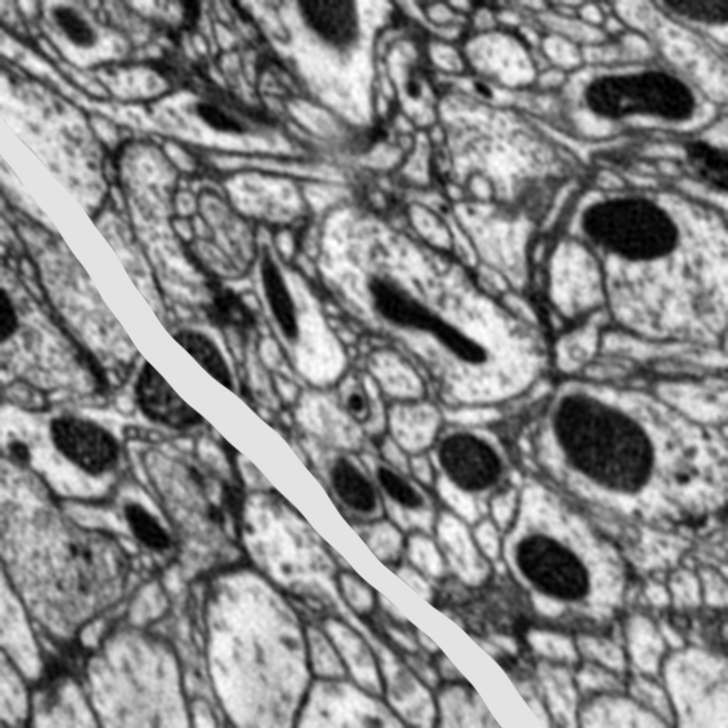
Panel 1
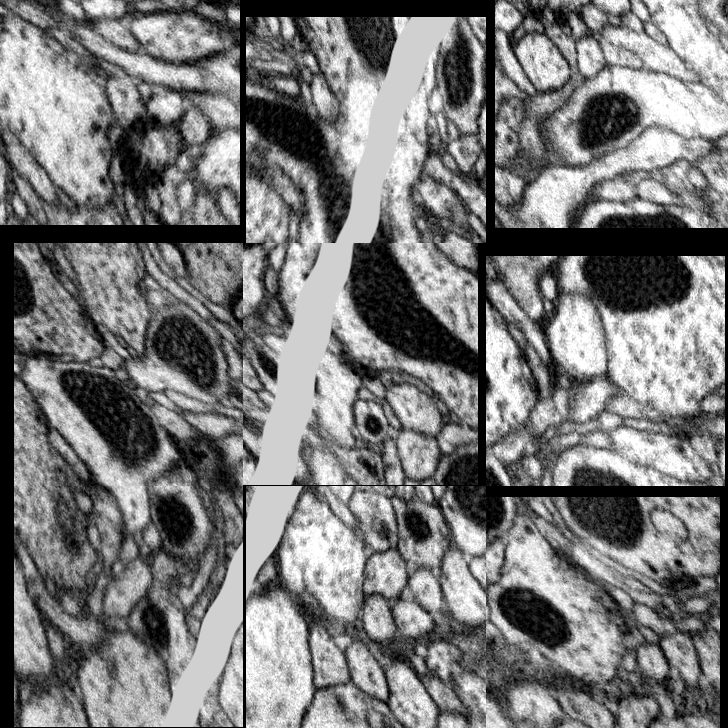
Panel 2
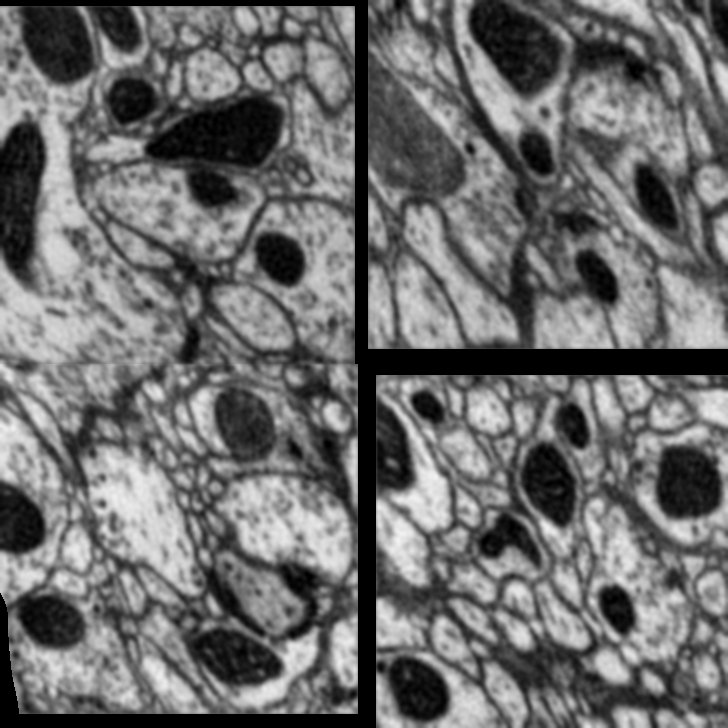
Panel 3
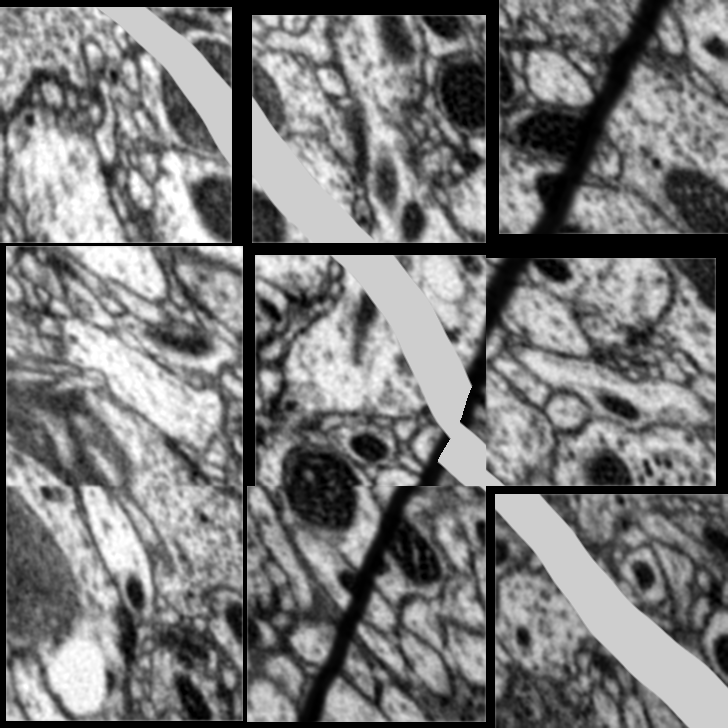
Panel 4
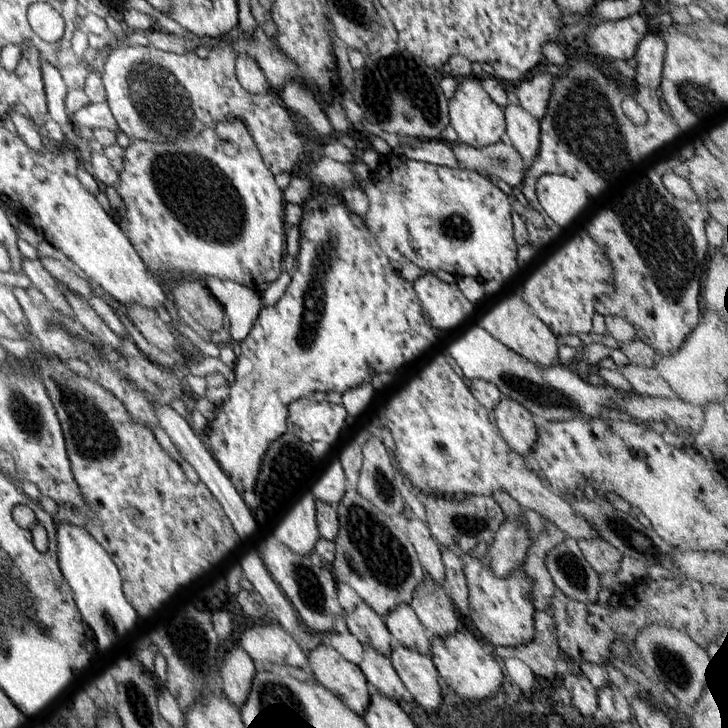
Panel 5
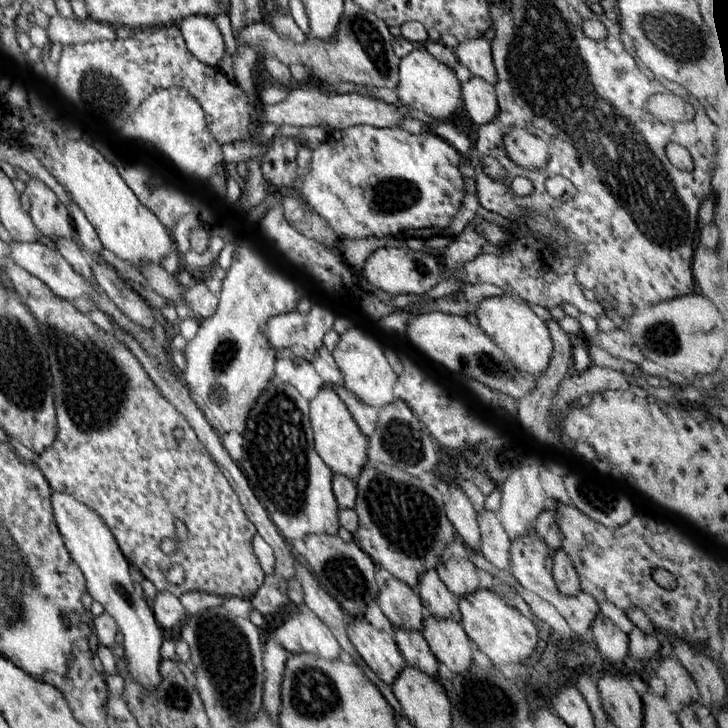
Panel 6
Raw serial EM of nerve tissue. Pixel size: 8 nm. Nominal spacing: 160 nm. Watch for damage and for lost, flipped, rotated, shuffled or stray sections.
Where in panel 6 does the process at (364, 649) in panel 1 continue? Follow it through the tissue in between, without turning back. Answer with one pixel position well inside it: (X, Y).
(381, 653)

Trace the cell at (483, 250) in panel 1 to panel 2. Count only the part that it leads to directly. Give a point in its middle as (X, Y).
(549, 208)

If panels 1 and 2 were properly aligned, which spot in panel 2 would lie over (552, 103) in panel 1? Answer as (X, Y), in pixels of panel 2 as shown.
(585, 106)

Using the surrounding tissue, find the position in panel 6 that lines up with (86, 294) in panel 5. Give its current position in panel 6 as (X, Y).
(83, 234)

